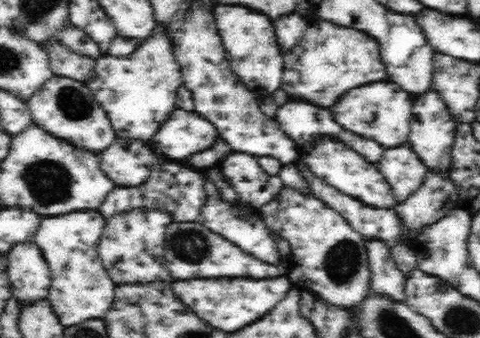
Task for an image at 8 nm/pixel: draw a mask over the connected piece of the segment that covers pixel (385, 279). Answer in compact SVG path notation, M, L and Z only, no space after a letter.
M380 240L367 241L371 280L370 292L388 298L390 302L404 302L408 275L397 268L388 245Z

